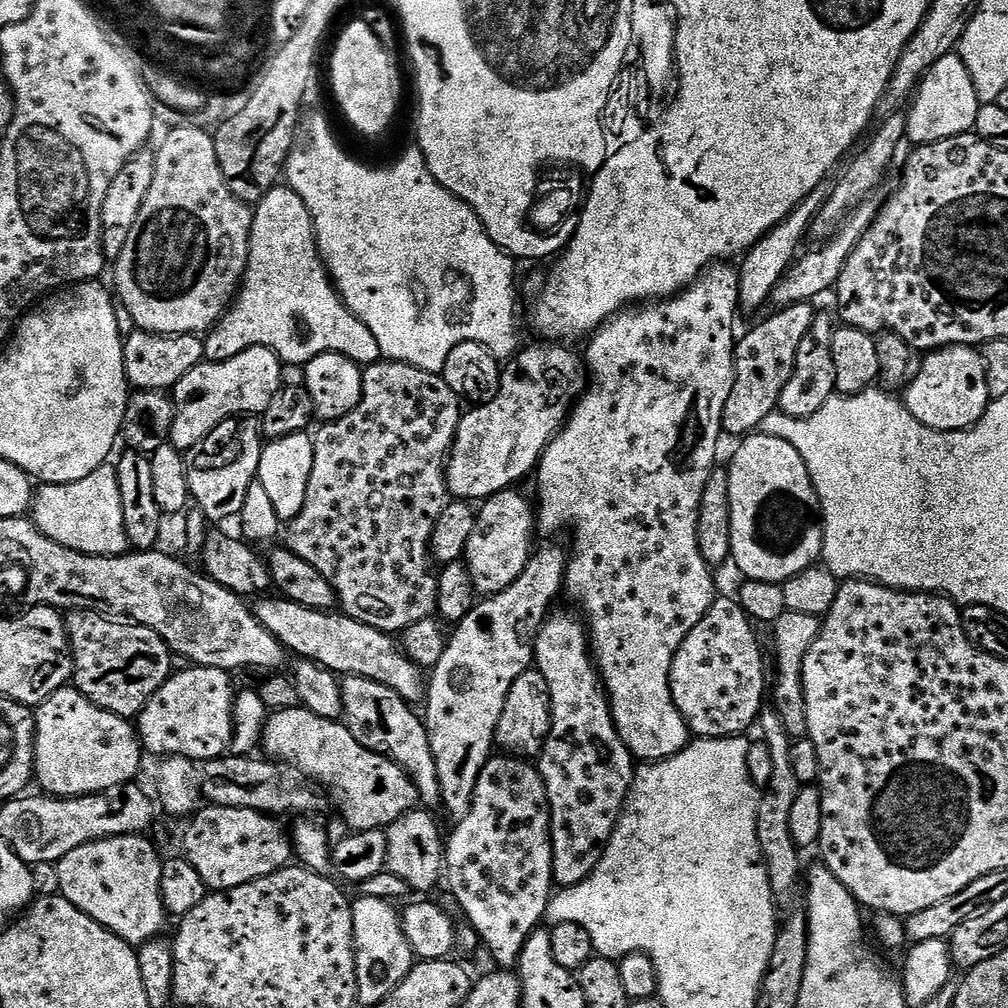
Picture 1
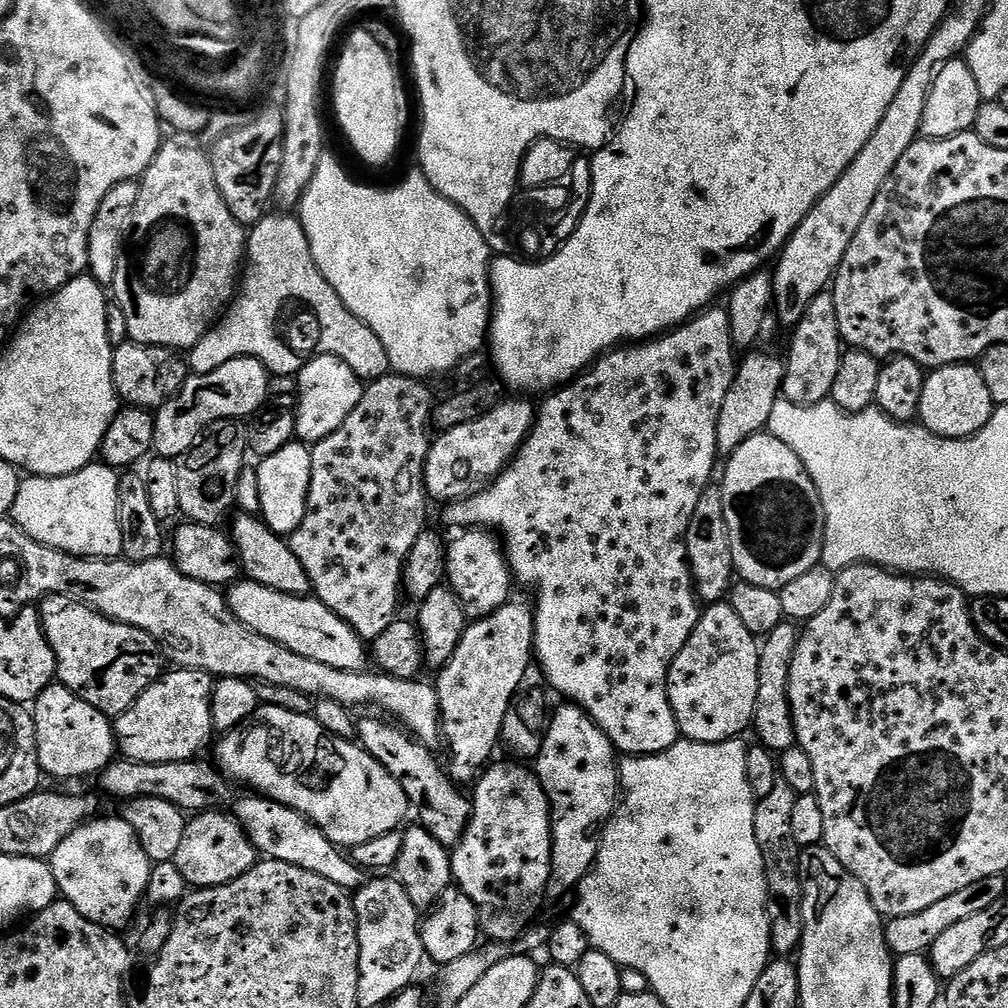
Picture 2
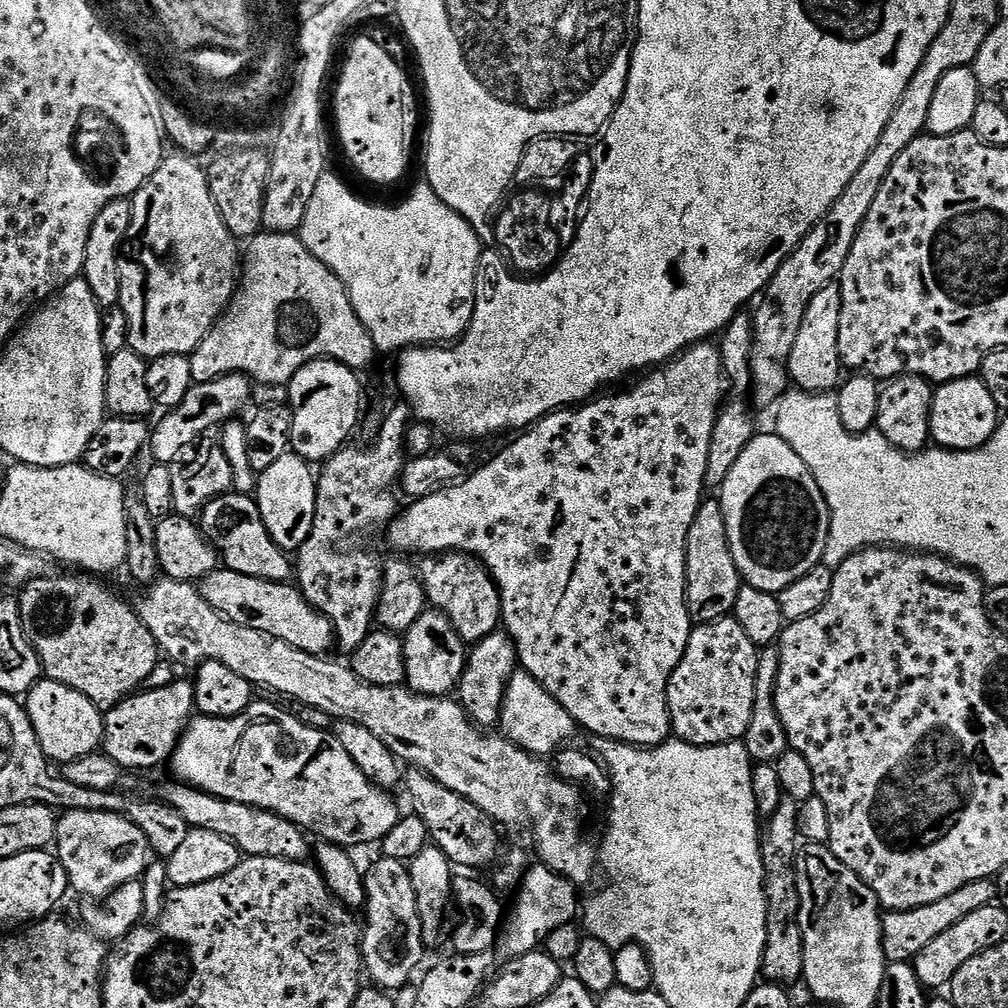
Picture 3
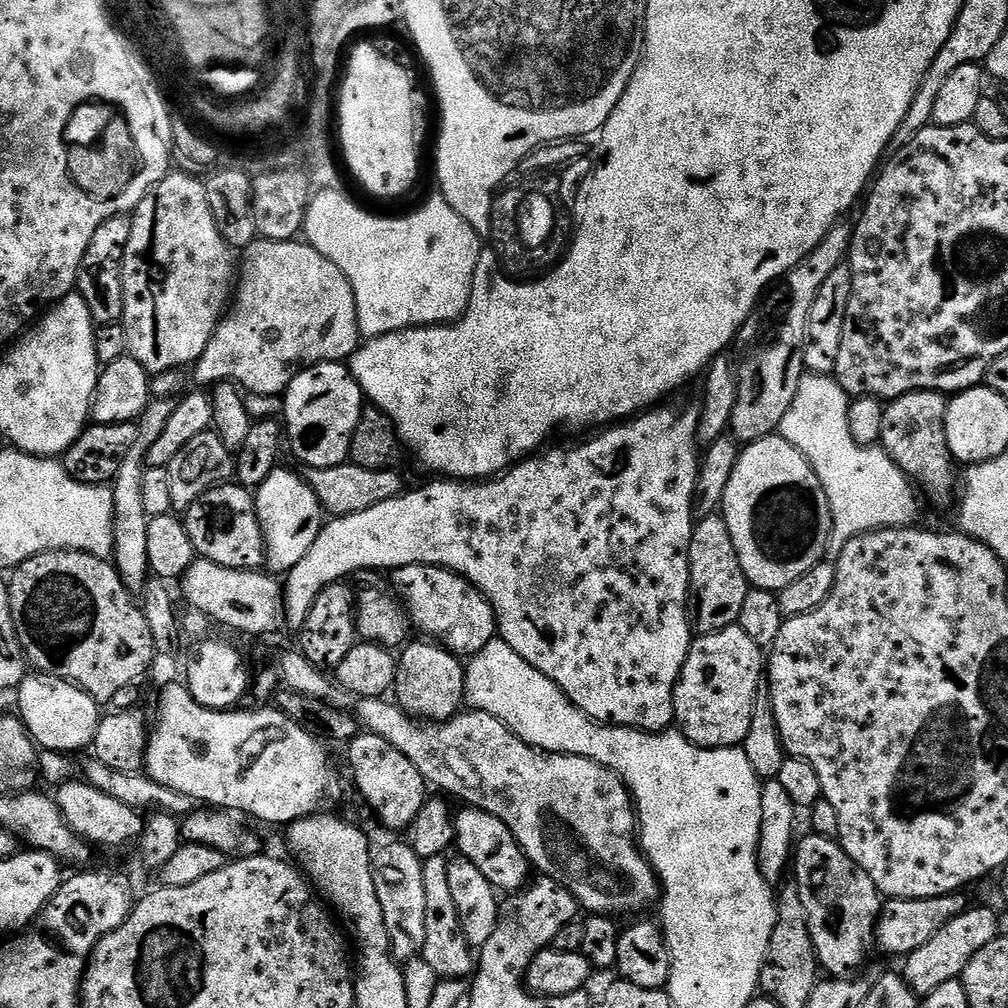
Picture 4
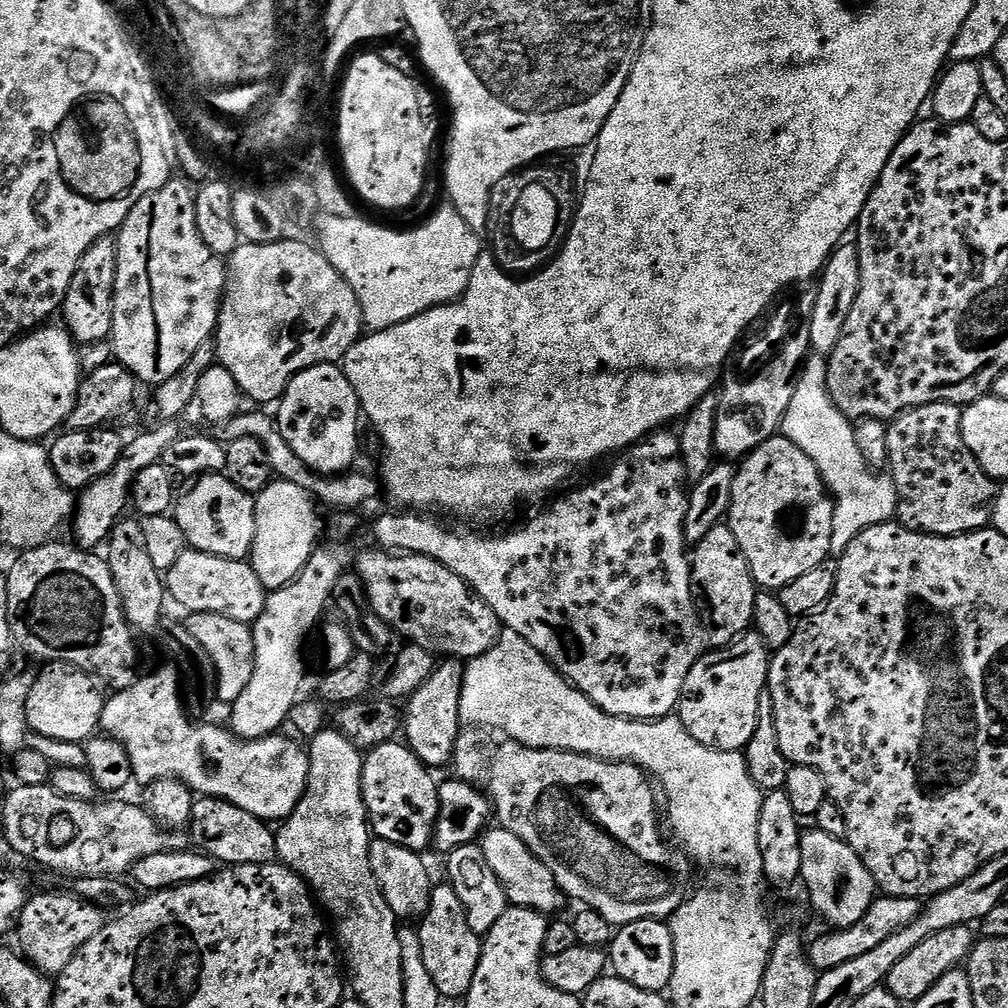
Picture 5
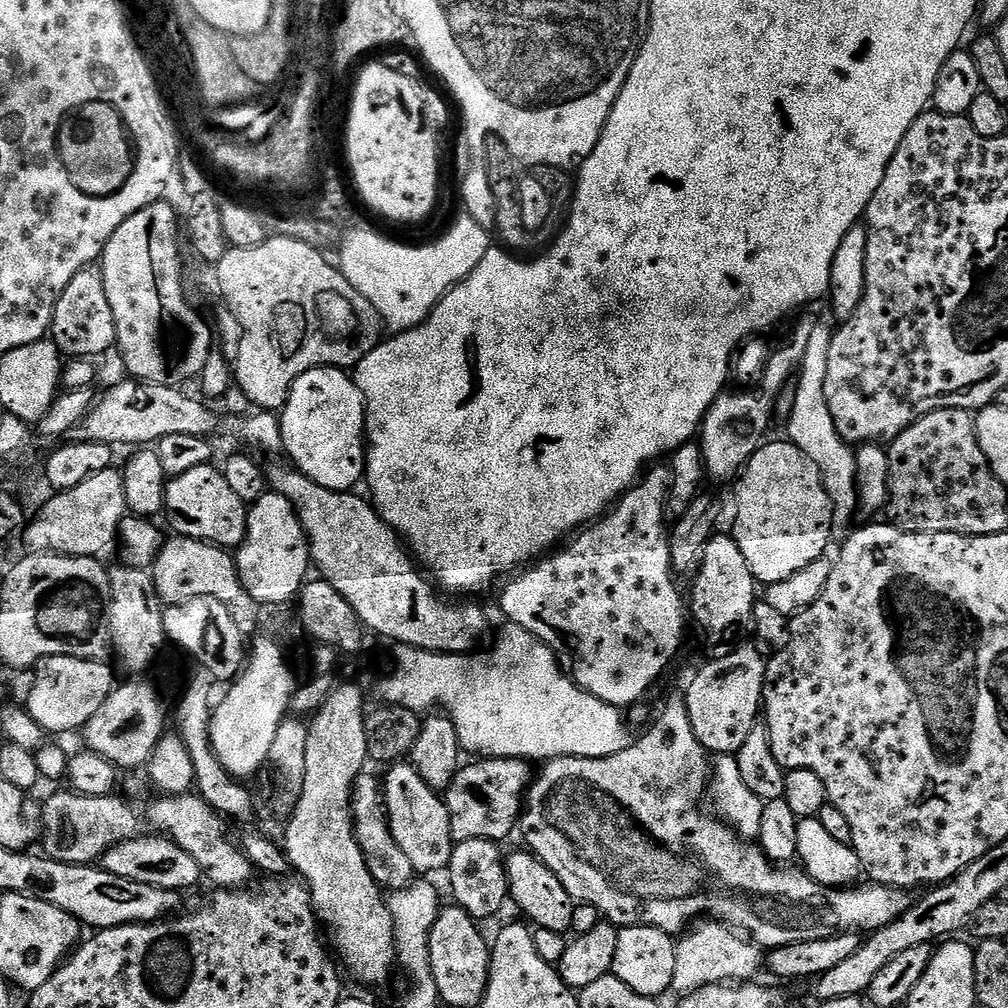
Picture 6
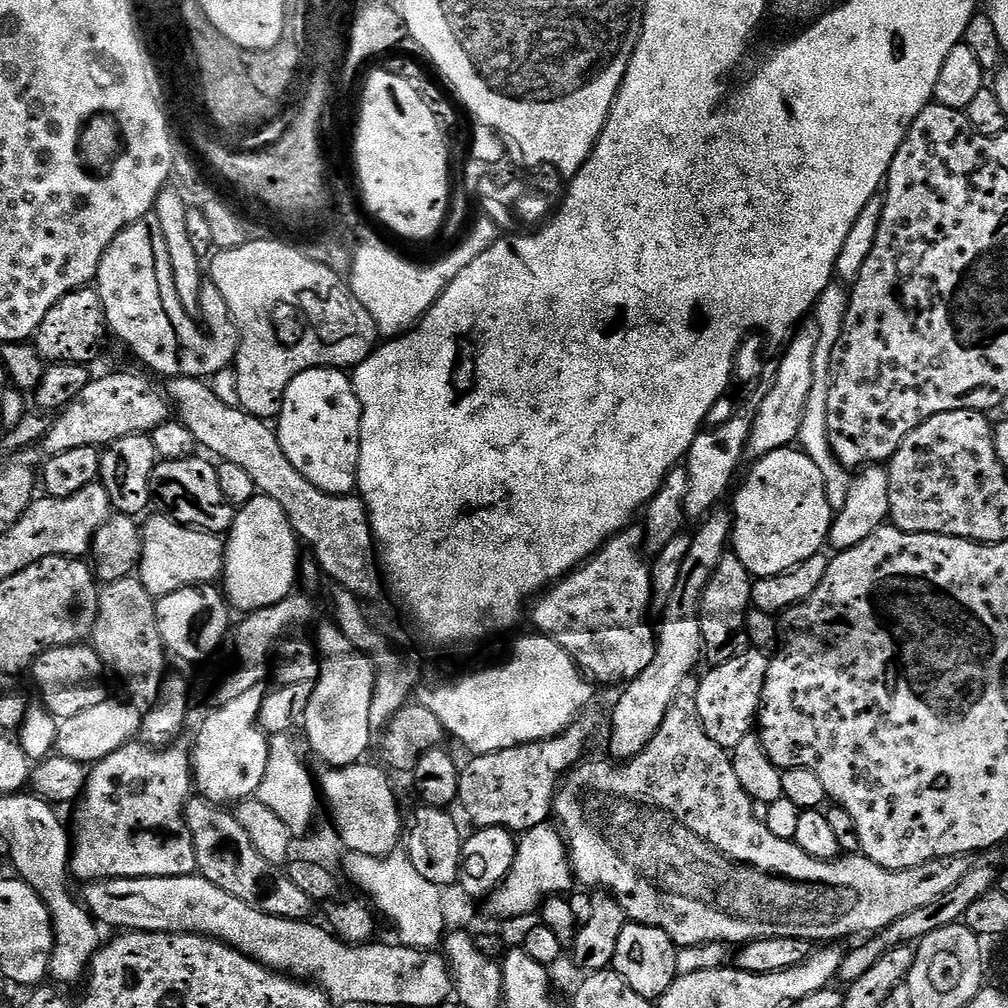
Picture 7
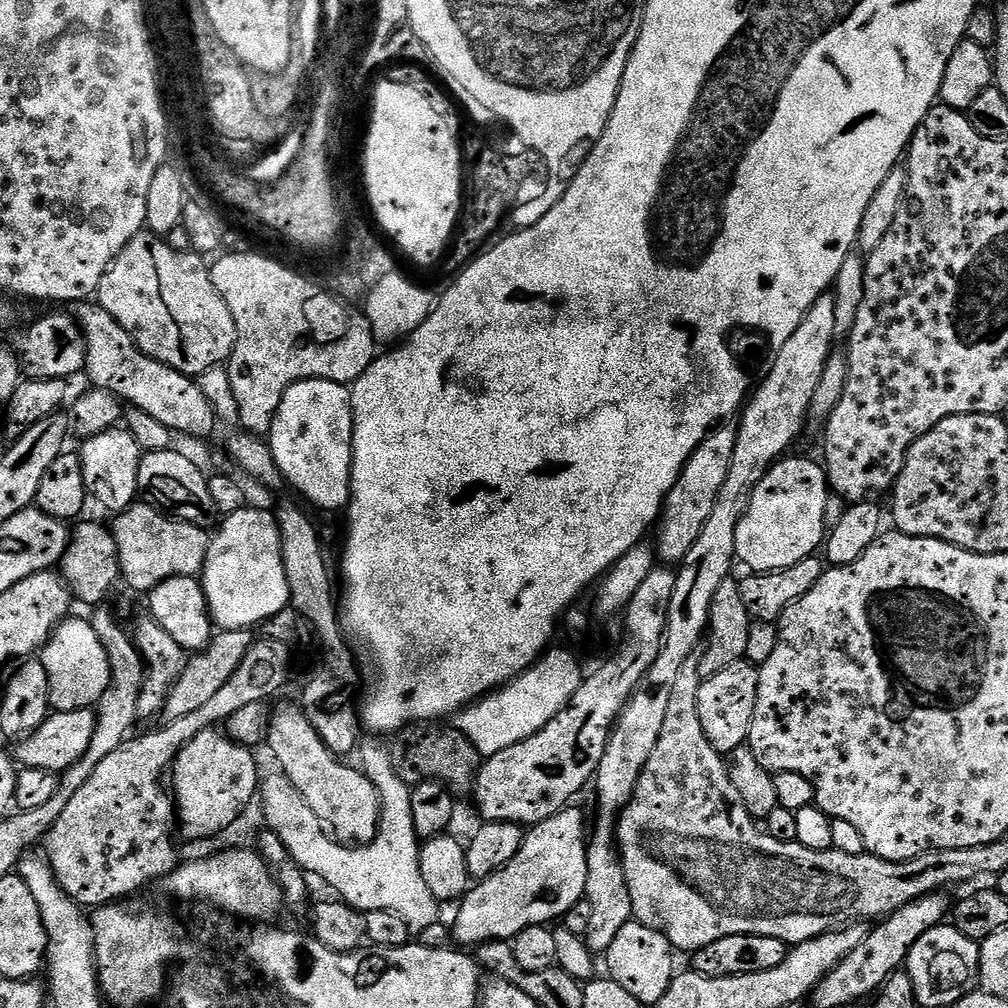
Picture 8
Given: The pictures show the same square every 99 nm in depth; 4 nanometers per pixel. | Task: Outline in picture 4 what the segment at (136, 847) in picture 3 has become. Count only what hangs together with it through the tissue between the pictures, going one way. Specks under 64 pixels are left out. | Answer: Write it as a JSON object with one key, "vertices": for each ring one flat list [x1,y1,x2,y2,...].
{"vertices":[[73,778,55,789,54,799,64,821,74,834,89,845,100,848,120,848,123,844,139,841,145,817,137,809,124,805,117,798,104,794,83,779]]}

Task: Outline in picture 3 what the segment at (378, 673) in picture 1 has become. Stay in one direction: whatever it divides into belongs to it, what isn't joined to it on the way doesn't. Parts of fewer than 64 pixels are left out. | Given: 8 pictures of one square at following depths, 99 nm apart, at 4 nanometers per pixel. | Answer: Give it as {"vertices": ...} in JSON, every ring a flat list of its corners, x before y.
{"vertices":[[221,566,214,569,206,579,199,581,198,587,202,598,206,602,210,602,210,606,214,606,214,610,218,610,218,614,222,614,227,620,238,626,246,626,246,630,262,630,262,634,282,638,282,642,290,642,290,646,311,656,327,657,331,653,328,651,333,651,332,623,321,616,318,610,314,610,314,606,310,606,310,602,306,602,306,598,300,593,300,589,295,583,275,584,262,578,250,578,250,574,238,574,234,570]]}

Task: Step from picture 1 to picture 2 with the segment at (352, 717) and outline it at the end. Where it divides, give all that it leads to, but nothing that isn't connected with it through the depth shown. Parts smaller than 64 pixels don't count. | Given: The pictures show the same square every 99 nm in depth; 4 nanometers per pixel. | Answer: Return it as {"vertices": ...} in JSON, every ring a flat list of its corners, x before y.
{"vertices":[[368,716,358,724,358,743,361,748,365,748,378,763,386,766,386,770,390,774,394,774,394,778,398,778,398,786,402,786,402,790,406,790,406,798,410,805,411,811,416,812,419,827,425,828,430,834,434,834,434,838,438,838,438,842,442,842,445,848,452,850,463,838,464,832,467,830,468,821,472,816,472,801,466,795,463,796,461,789,457,787,447,771,436,761,436,756,431,747,427,744,420,743,415,736,409,734,399,723,393,722,388,718,380,718,384,720,375,720,374,717]]}

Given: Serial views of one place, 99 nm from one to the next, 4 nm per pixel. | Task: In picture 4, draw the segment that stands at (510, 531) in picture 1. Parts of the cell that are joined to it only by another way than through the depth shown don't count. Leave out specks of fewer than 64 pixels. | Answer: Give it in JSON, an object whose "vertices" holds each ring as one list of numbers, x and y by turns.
{"vertices":[[425,564,402,566,391,573,390,584,408,613,411,627,449,652,455,652,461,658,471,658,491,640,497,639,496,615,490,602,458,573]]}

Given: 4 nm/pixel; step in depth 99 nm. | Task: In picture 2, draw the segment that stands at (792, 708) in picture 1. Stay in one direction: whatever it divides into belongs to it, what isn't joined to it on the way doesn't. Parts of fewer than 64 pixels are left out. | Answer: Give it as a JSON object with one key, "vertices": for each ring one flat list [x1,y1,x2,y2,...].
{"vertices":[[783,622,763,637,760,644,760,661,758,662,758,702,752,719,752,728,763,747,771,752,781,753,797,747,794,718,790,710,790,662,800,637,797,625]]}

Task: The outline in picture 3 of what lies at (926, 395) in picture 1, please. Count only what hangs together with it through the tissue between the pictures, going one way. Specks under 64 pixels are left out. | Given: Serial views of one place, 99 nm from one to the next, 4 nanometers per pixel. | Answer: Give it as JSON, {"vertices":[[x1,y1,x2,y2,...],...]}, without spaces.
{"vertices":[[976,376,951,380,933,391,930,430,932,440,939,447,950,448,953,452,980,448,996,433,996,426,1001,419,1002,413,994,398,990,398,990,390,986,390,983,380]]}

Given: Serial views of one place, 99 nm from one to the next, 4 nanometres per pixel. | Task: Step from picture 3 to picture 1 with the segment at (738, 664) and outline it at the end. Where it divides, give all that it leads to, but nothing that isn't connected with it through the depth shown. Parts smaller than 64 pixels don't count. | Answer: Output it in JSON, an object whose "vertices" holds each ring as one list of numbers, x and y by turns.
{"vertices":[[721,595,678,646,670,666,670,694,693,737,738,736,757,723,766,704,766,684,764,688,764,656,752,627,739,599]]}

